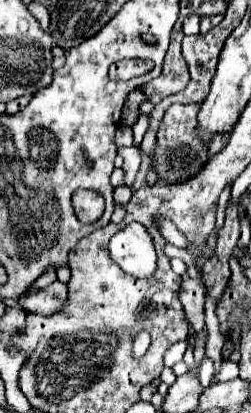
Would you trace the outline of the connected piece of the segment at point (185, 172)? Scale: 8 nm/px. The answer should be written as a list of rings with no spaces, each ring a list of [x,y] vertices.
[[[170,105],[162,117],[162,123],[158,127],[158,147],[156,147],[156,171],[160,175],[162,181],[166,183],[176,183],[182,179],[188,179],[190,175],[194,175],[198,169],[202,169],[202,165],[216,155],[218,151],[222,151],[228,143],[230,135],[218,135],[212,143],[204,145],[200,143],[200,139],[194,135],[196,131],[196,115],[198,115],[200,105]]]

